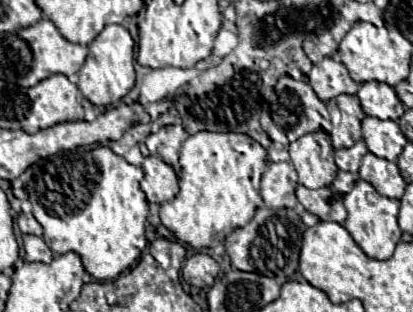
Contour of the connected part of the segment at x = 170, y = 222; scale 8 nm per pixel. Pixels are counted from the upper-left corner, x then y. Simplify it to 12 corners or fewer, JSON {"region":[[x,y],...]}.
{"region":[[242,133],[190,135],[162,225],[216,247],[262,207],[266,150]]}

